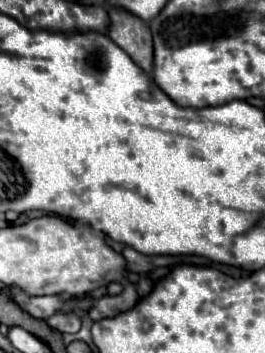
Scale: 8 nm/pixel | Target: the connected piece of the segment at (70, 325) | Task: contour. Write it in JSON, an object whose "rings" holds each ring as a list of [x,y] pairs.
{"rings":[[[56,312],[48,318],[48,324],[56,328],[58,332],[78,332],[80,330],[80,318],[74,312]]]}

